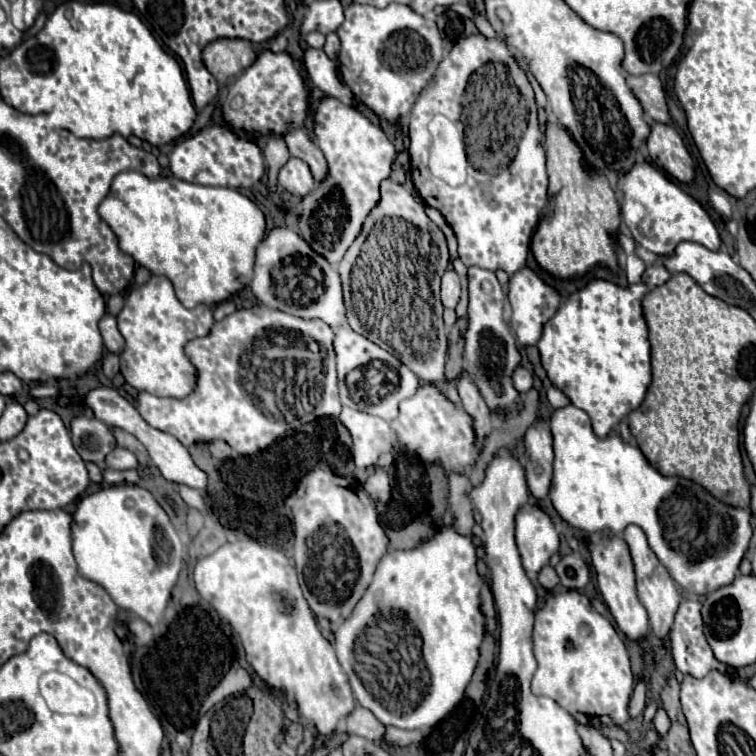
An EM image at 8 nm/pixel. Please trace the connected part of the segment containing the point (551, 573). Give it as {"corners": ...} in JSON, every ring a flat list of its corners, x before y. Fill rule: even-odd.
{"corners":[[547,565,547,567,543,567,543,571,537,573,537,583,539,583,541,587,545,587,547,591,553,591,553,589,559,585,559,577,557,577,555,569]]}

